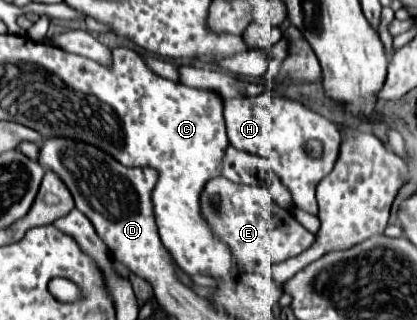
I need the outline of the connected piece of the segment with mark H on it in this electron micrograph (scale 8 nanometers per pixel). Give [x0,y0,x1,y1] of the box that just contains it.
[225,92,341,214]

